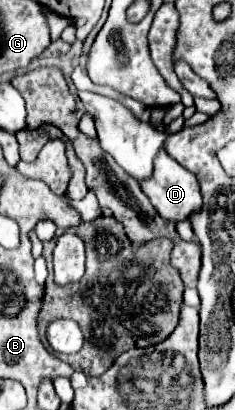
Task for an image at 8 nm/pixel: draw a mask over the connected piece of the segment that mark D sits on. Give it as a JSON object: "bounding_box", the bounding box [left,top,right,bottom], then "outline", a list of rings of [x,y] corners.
{"bounding_box":[140,147,202,223],"outline":[[[164,147],[158,151],[158,155],[154,159],[152,177],[142,179],[140,187],[146,193],[146,197],[150,199],[150,203],[158,209],[158,213],[162,213],[162,217],[166,217],[168,221],[178,223],[182,219],[188,219],[192,215],[192,211],[198,211],[202,205],[202,195],[200,195],[196,177],[188,169],[184,169],[176,159],[172,159]]]}

